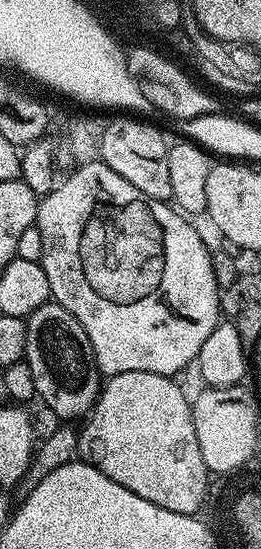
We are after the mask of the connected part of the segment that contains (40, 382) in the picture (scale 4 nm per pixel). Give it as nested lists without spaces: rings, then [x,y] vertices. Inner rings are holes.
[[[55,302],[38,306],[38,310],[26,317],[26,323],[24,360],[30,366],[30,374],[34,374],[37,397],[44,399],[45,406],[54,415],[64,419],[61,421],[76,422],[72,420],[87,417],[100,395],[102,377],[86,330],[82,330],[74,314]]]

